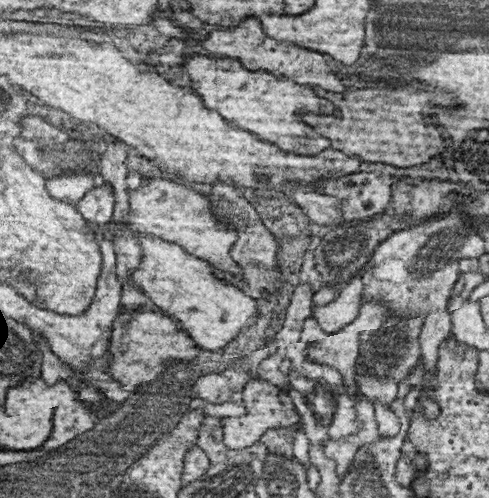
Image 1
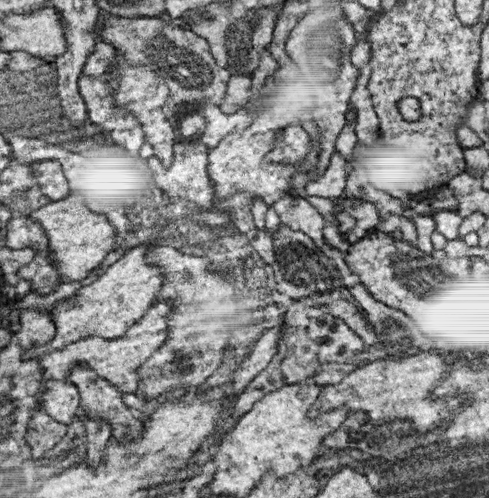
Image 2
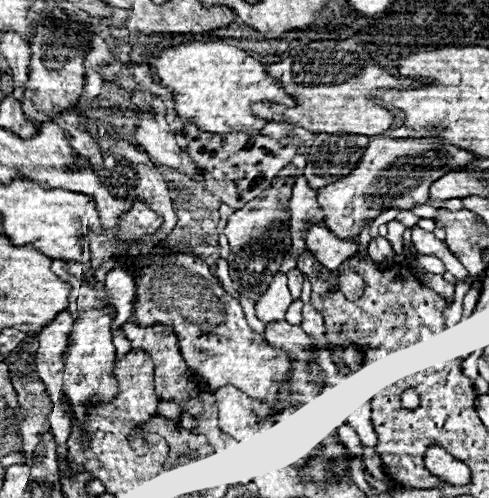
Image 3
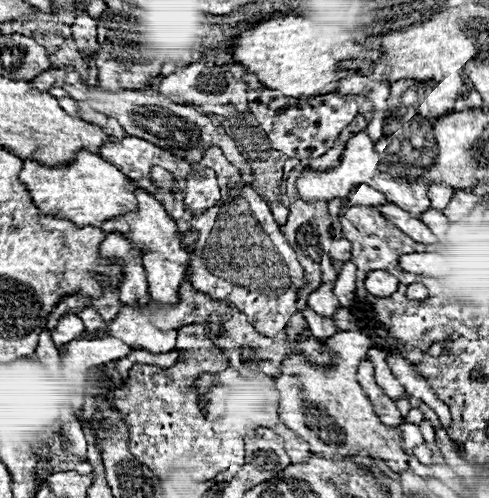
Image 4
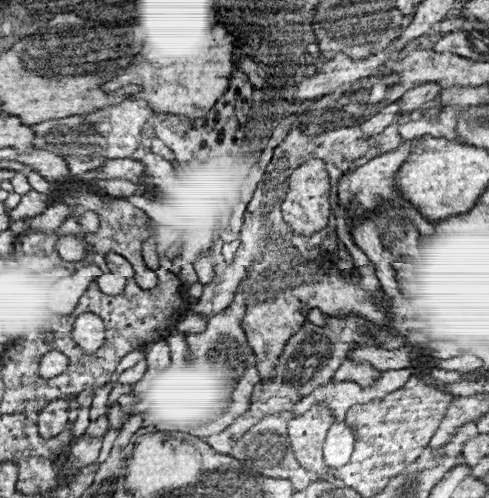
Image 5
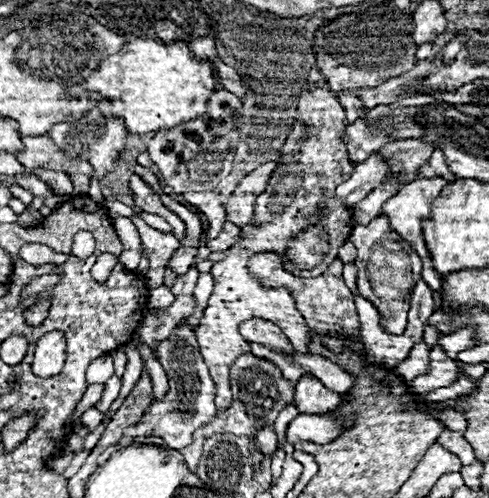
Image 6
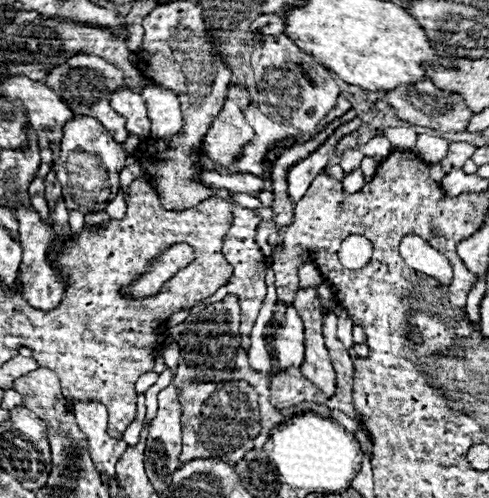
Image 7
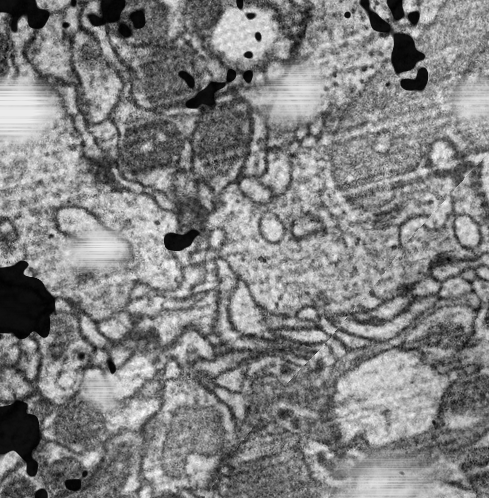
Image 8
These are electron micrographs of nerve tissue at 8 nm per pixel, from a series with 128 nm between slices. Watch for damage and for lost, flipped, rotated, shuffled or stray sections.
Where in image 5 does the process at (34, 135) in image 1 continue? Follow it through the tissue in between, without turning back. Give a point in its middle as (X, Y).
(415, 98)

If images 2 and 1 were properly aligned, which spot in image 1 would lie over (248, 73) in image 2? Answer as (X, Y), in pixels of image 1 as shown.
(292, 474)

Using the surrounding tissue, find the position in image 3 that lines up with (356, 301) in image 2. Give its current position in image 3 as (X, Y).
(298, 195)

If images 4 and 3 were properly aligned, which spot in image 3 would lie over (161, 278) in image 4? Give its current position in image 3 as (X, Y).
(83, 319)

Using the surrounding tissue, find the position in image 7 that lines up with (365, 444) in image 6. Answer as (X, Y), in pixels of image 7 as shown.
(94, 363)

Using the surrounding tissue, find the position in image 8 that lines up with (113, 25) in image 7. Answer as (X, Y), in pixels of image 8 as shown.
(114, 476)

